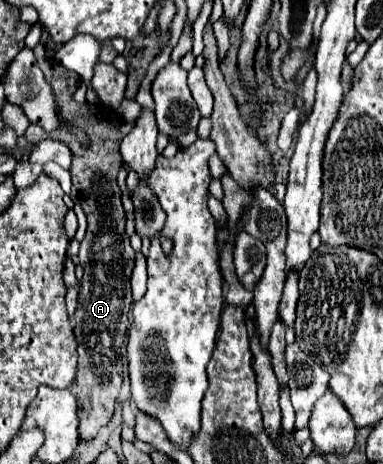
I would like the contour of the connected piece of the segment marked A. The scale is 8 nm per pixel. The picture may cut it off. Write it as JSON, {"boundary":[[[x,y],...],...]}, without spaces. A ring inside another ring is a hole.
{"boundary":[[[36,53],[38,65],[44,73],[44,79],[48,85],[52,85],[54,89],[54,99],[56,99],[56,113],[60,115],[60,119],[66,123],[56,131],[44,131],[40,125],[30,123],[26,129],[26,139],[36,143],[42,139],[56,139],[56,141],[64,141],[70,149],[72,149],[72,201],[78,203],[88,219],[88,229],[86,235],[80,243],[80,265],[84,269],[84,277],[80,283],[80,291],[78,291],[78,309],[74,313],[74,335],[78,341],[78,373],[76,373],[76,397],[80,401],[80,439],[92,439],[96,437],[96,433],[100,431],[100,427],[104,427],[112,413],[114,413],[114,403],[118,397],[118,391],[122,387],[122,345],[126,343],[128,337],[128,325],[130,325],[130,307],[132,307],[132,293],[130,293],[130,273],[134,267],[134,249],[130,245],[130,239],[126,235],[126,215],[124,215],[124,207],[122,207],[122,193],[118,189],[116,183],[116,175],[118,169],[122,167],[122,157],[120,157],[120,141],[124,139],[124,135],[132,129],[132,123],[124,123],[116,111],[112,111],[112,107],[104,107],[104,105],[78,105],[72,101],[72,93],[76,91],[76,87],[82,83],[82,79],[64,69],[56,59],[50,59],[42,53]],[[68,125],[76,125],[80,131],[86,133],[86,137],[90,139],[90,145],[82,145],[76,135],[72,131],[68,131]]]}

